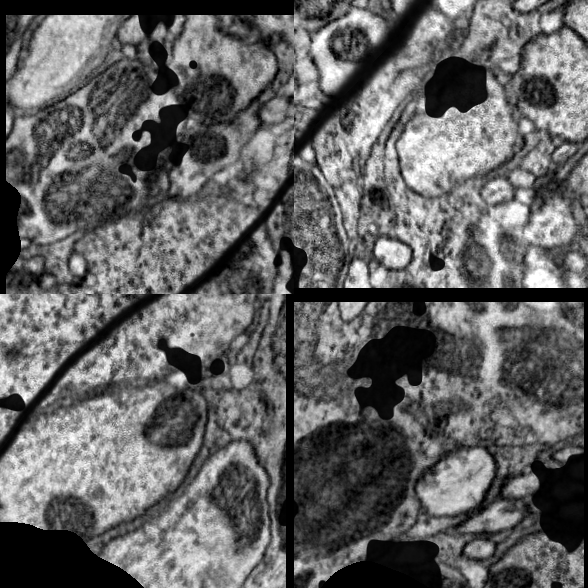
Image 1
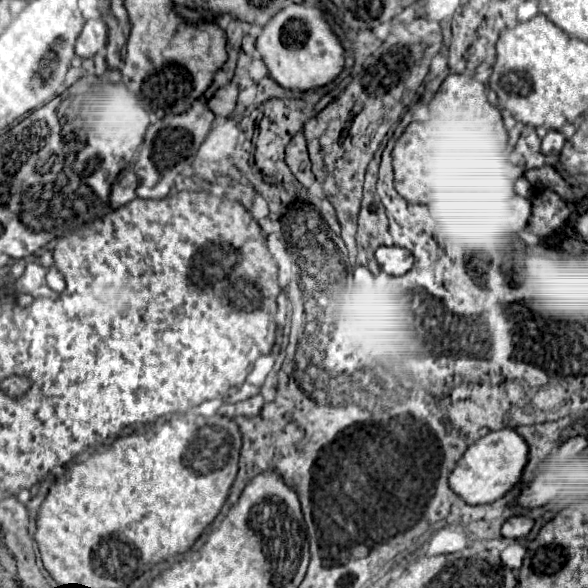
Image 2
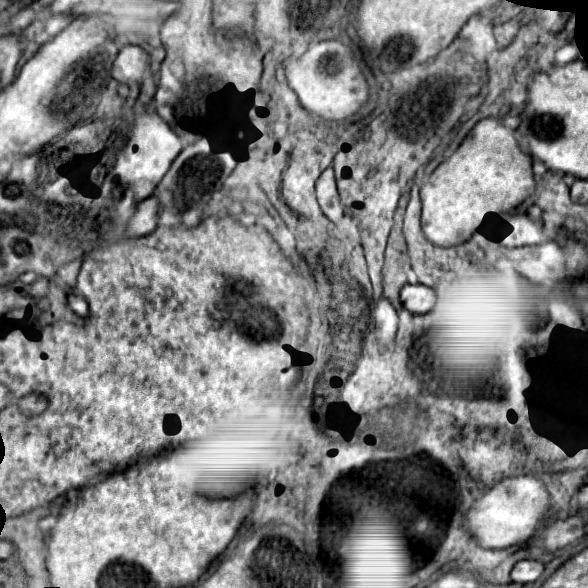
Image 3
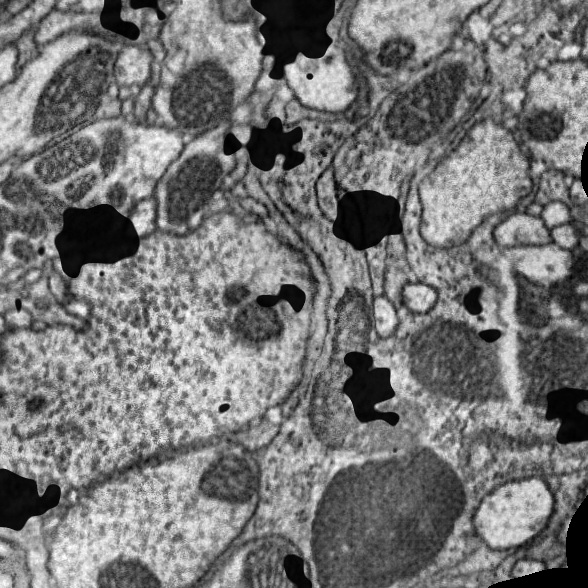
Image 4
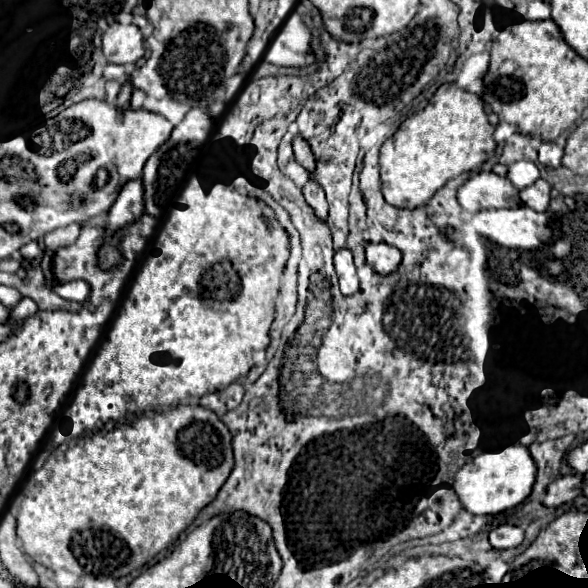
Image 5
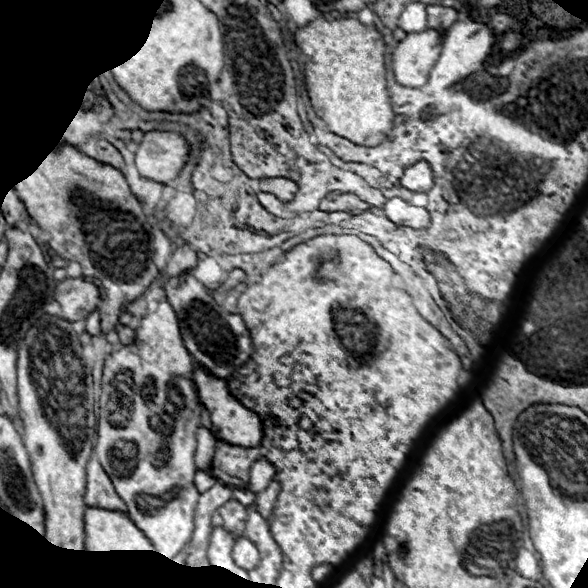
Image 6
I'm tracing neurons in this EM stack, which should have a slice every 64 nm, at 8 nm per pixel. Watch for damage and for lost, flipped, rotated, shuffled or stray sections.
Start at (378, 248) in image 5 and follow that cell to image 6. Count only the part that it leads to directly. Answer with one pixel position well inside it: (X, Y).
(419, 177)

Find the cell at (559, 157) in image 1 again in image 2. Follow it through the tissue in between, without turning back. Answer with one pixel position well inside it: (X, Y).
(554, 143)

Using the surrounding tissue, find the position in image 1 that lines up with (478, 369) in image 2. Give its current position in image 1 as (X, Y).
(462, 385)

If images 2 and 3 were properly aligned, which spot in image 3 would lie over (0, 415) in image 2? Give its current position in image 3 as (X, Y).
(15, 433)

